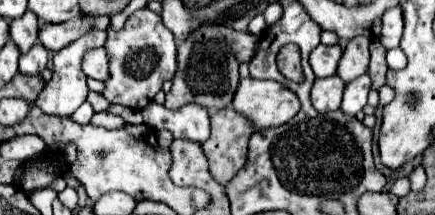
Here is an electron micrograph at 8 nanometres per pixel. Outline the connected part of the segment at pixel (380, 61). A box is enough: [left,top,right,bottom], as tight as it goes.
[368,41,388,89]

